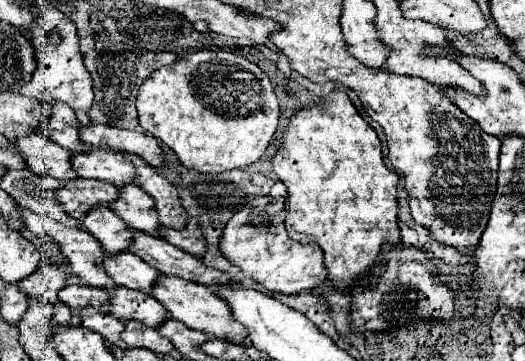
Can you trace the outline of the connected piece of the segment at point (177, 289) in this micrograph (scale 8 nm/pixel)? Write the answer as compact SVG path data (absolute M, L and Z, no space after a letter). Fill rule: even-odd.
M162 274L160 280L156 280L156 288L152 288L152 298L156 298L170 312L170 316L174 320L184 322L192 330L202 330L216 338L226 336L226 340L232 344L246 344L248 332L244 330L244 326L240 326L232 318L228 304L220 296L216 296L216 292L210 286L202 286L202 284L194 284L184 278L178 278L178 276Z

